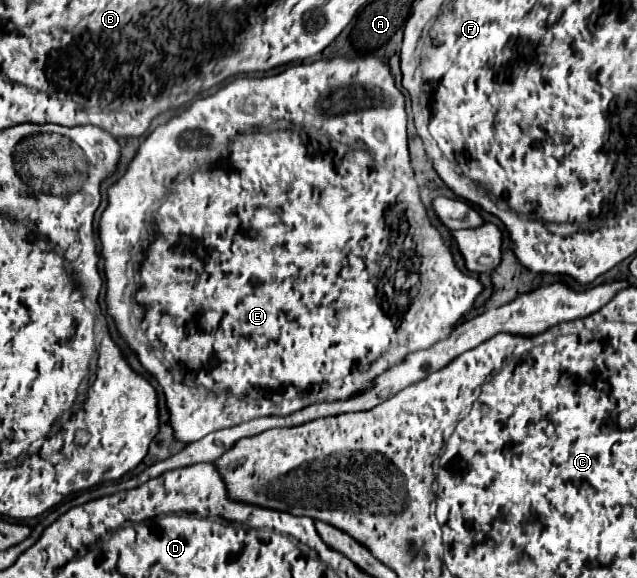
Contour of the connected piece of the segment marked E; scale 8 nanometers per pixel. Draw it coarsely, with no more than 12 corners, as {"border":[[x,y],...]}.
{"border":[[379,57],[233,79],[101,215],[175,439],[345,399],[483,289]]}

